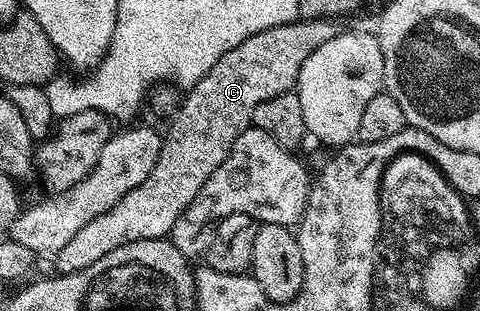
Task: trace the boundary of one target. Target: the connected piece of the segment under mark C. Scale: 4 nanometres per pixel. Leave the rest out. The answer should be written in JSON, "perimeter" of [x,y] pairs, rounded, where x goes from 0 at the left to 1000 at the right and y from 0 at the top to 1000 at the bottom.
{"perimeter":[[[623,64],[519,116],[519,129],[469,167],[423,254],[388,293],[354,383],[356,408],[338,434],[327,527],[306,576],[244,643],[235,669],[177,720],[135,797],[110,820],[117,884],[169,875],[252,785],[354,756],[381,672],[465,524],[494,437],[525,402],[531,344],[569,309],[600,299],[617,273],[635,193],[660,164],[660,151],[648,154],[648,116],[619,116],[615,90],[623,90]]]}

